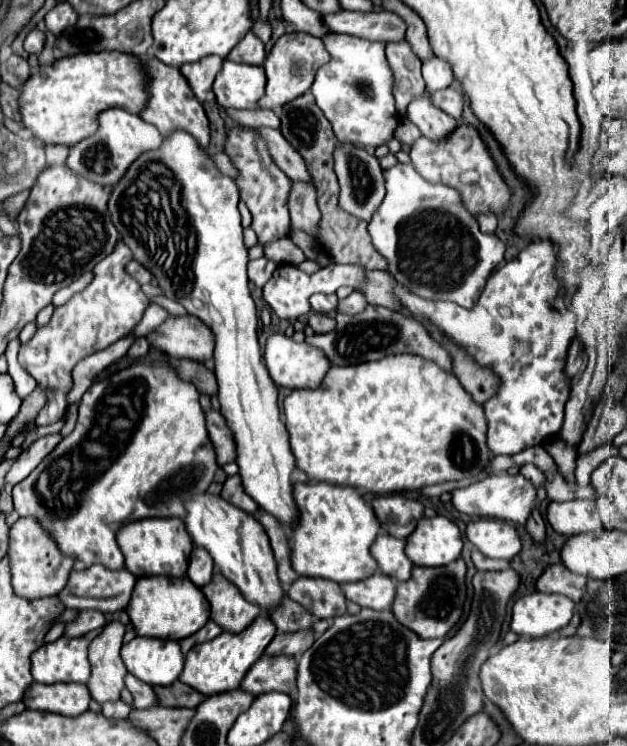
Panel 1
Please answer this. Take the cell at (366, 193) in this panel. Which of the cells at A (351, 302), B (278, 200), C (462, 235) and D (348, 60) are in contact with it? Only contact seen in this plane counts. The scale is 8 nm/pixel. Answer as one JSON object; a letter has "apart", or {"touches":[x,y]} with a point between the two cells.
{"A":"apart","B":"apart","C":{"touches":[383,197]},"D":{"touches":[354,143]}}

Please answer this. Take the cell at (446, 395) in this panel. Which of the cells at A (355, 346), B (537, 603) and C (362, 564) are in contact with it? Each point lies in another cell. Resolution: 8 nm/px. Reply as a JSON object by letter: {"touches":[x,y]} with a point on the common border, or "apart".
{"A":{"touches":[396,354]},"B":"apart","C":{"touches":[335,485]}}

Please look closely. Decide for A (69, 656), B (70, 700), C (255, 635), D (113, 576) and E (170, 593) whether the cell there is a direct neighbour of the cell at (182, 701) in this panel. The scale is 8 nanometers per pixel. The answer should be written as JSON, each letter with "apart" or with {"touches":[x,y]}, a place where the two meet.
{"A":"apart","B":"apart","C":{"touches":[193,687]},"D":"apart","E":"apart"}

